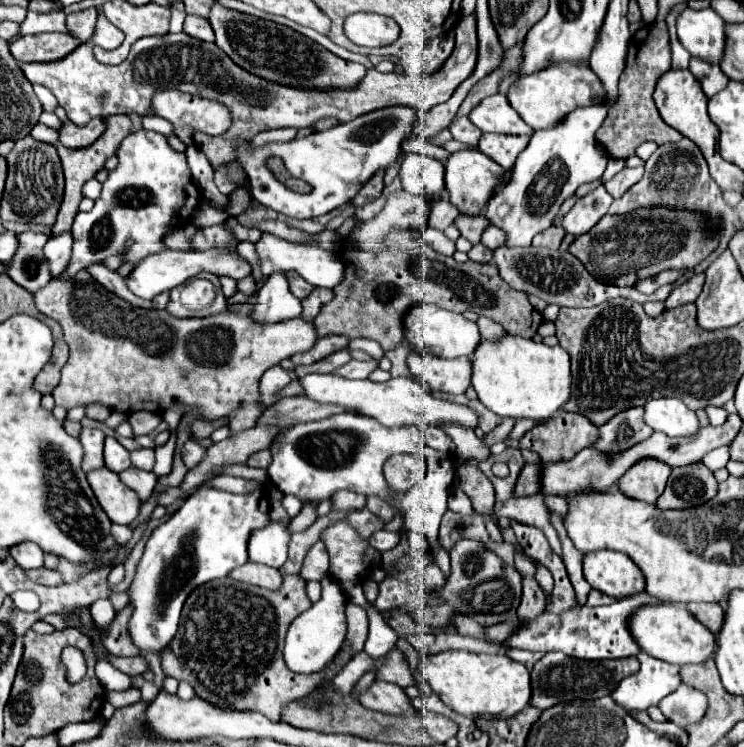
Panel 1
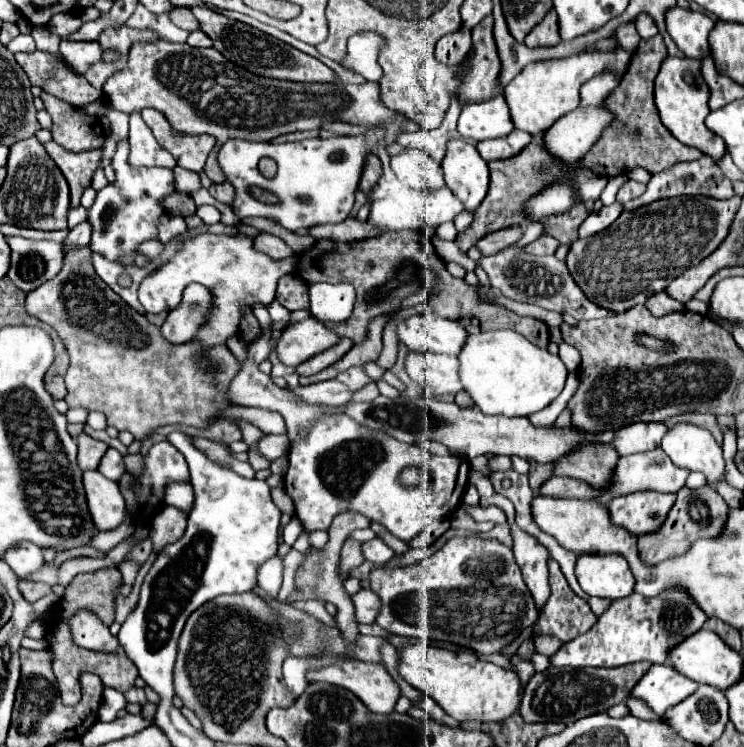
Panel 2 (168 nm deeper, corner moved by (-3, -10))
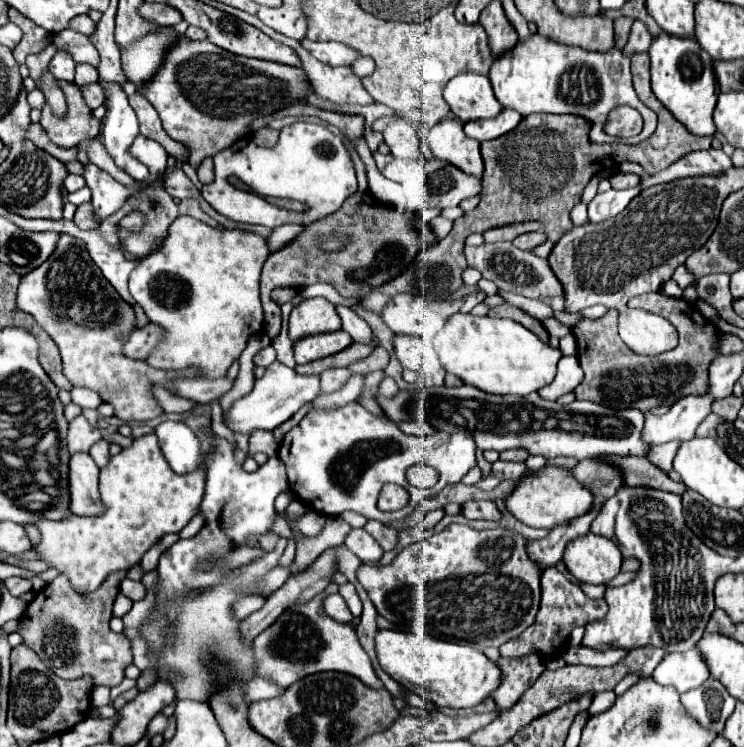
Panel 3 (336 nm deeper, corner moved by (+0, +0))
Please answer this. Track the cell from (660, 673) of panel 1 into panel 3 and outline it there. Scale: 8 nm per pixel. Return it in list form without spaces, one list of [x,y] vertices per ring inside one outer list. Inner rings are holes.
[[[687,650],[683,654],[667,654],[653,670],[651,678],[663,686],[673,686],[683,694],[701,686],[709,678],[709,670],[697,650]]]

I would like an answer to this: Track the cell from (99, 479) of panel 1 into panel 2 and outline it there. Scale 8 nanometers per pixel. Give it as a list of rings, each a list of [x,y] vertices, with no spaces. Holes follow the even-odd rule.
[[[86,470],[82,474],[86,502],[92,522],[98,530],[114,530],[126,518],[126,502],[116,482],[110,482],[98,470]]]

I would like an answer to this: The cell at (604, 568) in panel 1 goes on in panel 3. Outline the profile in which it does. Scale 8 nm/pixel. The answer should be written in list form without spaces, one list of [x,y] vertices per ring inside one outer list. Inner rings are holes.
[[[587,532],[565,548],[567,570],[585,584],[607,584],[621,572],[623,556],[617,544],[605,536]],[[595,558],[601,558],[595,564]]]

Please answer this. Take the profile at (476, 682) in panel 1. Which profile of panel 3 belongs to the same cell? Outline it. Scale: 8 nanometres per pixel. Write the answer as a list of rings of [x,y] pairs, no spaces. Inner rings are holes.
[[[379,630],[375,638],[375,648],[383,670],[391,678],[401,682],[405,688],[419,686],[427,690],[419,694],[439,708],[473,708],[491,698],[493,690],[497,690],[501,682],[499,666],[489,660],[481,650],[473,646],[443,642],[423,632]]]

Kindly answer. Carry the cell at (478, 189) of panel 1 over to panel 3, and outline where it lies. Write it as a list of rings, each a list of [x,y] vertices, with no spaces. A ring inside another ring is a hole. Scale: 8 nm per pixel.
[[[445,120],[433,126],[427,134],[427,144],[435,158],[453,162],[465,174],[481,178],[483,160],[479,154],[479,142],[467,138],[461,120]]]

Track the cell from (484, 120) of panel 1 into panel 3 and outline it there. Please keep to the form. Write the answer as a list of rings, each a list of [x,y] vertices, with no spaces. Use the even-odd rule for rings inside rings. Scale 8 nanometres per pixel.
[[[473,72],[451,78],[445,86],[443,98],[451,106],[453,114],[463,122],[495,118],[503,110],[493,94],[489,78]]]

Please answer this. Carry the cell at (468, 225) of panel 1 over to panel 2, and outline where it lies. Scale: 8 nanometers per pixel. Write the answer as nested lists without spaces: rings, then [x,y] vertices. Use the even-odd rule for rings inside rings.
[[[512,226],[512,228],[506,228],[506,230],[498,230],[498,232],[492,232],[490,236],[484,236],[482,240],[476,242],[476,246],[480,248],[482,256],[490,256],[490,254],[498,254],[500,250],[516,244],[524,234],[524,228],[522,226]]]

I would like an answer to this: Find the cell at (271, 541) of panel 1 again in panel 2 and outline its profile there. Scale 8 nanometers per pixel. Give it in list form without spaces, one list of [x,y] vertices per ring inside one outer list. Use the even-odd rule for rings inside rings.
[[[274,556],[262,564],[258,570],[258,586],[268,594],[268,598],[276,598],[282,584],[282,558]]]

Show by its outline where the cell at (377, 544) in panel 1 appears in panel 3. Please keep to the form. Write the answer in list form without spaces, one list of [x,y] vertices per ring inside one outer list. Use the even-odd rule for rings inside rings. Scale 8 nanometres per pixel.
[[[363,528],[351,530],[349,536],[345,538],[345,546],[357,556],[361,558],[361,562],[371,564],[371,562],[379,562],[379,558],[383,556],[383,548],[371,538],[371,534],[367,534]]]

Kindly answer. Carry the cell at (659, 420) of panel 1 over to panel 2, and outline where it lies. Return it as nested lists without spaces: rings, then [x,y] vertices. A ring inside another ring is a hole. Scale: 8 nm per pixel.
[[[676,424],[662,440],[662,450],[670,456],[674,466],[688,472],[702,472],[708,486],[726,480],[726,464],[722,448],[714,436],[694,424]]]

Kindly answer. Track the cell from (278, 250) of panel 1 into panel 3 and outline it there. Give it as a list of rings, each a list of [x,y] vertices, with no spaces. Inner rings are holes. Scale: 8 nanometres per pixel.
[[[335,304],[335,308],[337,308],[339,318],[343,320],[343,330],[349,332],[355,342],[371,342],[373,332],[371,332],[369,324],[357,312],[353,312],[353,308],[349,308],[345,304]]]

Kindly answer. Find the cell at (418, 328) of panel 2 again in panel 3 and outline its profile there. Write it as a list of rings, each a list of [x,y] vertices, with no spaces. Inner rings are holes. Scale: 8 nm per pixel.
[[[413,294],[393,296],[383,308],[381,318],[395,334],[411,336],[433,336],[443,328],[445,322],[423,296]]]

